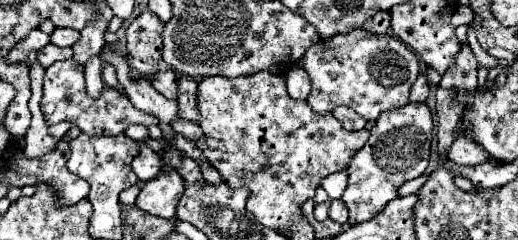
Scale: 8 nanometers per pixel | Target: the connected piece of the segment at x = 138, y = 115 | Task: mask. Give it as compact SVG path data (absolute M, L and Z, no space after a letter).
M72 59L54 63L46 69L46 73L44 73L44 97L40 101L40 109L42 109L48 125L60 123L60 121L74 123L76 119L80 119L80 123L82 123L82 117L84 117L80 131L84 131L86 135L92 135L92 137L96 137L96 135L118 135L130 123L142 123L146 127L158 125L158 117L134 109L134 105L130 105L130 99L118 89L106 87L106 89L102 89L102 95L98 99L92 99L86 93L84 67L78 65Z

